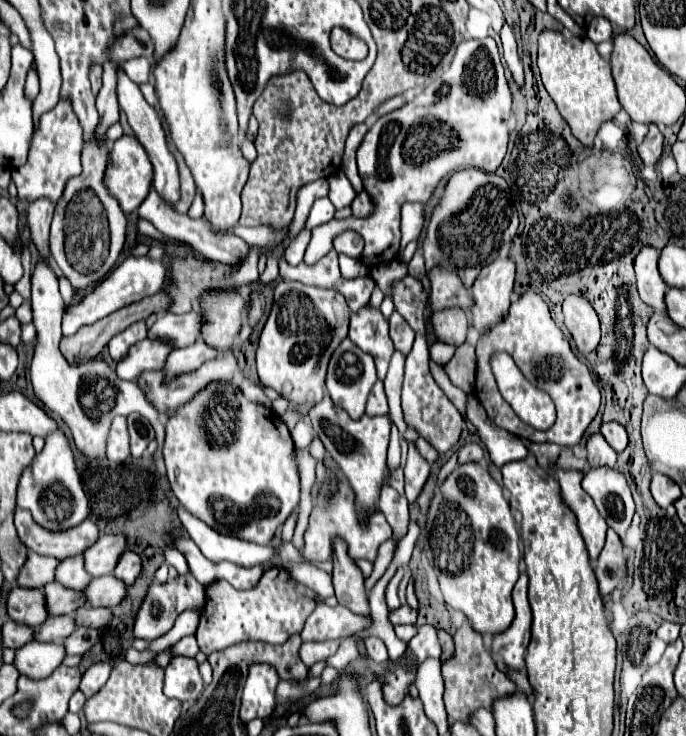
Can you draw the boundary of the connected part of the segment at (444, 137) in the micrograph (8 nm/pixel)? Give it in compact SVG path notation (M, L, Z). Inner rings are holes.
M494 38L460 42L460 46L456 48L456 54L454 54L454 60L452 60L450 68L434 84L426 86L418 94L416 102L410 100L402 108L380 116L370 126L370 130L366 132L362 144L356 148L358 172L362 176L366 192L372 196L372 200L376 204L374 214L364 218L364 220L354 218L354 216L344 218L344 220L336 220L334 218L330 222L322 224L322 226L312 228L312 240L308 244L304 262L306 264L314 264L322 256L326 256L334 248L332 246L334 238L338 234L346 232L346 230L354 230L354 232L358 232L364 238L366 248L364 248L364 254L362 254L362 262L366 266L374 266L374 264L380 264L380 262L390 262L398 254L398 248L400 248L400 208L402 208L404 202L422 202L422 204L426 204L432 198L438 182L444 176L448 176L452 172L458 172L458 170L464 170L464 168L480 168L484 172L496 172L496 168L500 166L502 158L506 156L506 148L508 148L508 116L510 116L510 110L512 110L512 94L510 94L508 82L504 78L504 66L500 62L500 54L498 54ZM424 118L436 118L436 122L432 126L428 126L428 124L416 126L416 122L424 122ZM448 134L450 134L450 148L440 150L434 156L426 156L422 160L412 158L414 154L418 154L418 150L434 148L434 144L444 148L448 144Z

